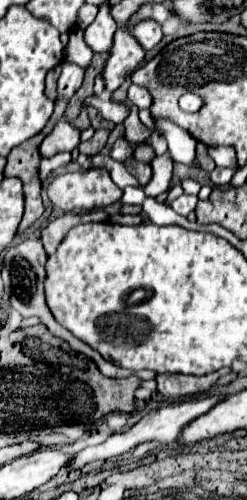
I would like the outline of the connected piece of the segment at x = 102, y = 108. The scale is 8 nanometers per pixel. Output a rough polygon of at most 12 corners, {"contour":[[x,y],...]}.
{"contour":[[94,95],[85,105],[95,107],[103,118],[122,124],[129,113],[127,105],[103,101]]}

